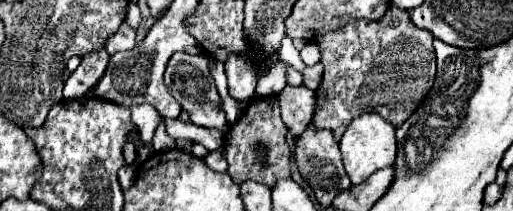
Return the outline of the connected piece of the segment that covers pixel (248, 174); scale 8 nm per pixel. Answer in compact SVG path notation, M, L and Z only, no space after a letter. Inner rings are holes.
M262 97L256 101L250 101L244 115L236 121L236 125L232 125L232 135L228 135L224 149L226 149L226 159L228 159L228 175L232 177L234 183L242 183L246 179L252 181L260 181L268 187L272 187L272 183L278 177L290 177L290 149L286 145L286 127L280 119L280 109L278 109L278 99L276 97ZM252 143L264 143L268 147L268 163L262 165L256 155L252 155Z

